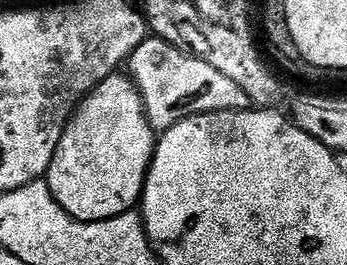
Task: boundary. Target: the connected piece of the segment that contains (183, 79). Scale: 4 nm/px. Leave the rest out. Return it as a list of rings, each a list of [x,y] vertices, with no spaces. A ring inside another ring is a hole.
[[[148,38],[141,46],[137,46],[137,50],[131,55],[129,61],[129,75],[139,88],[151,127],[159,134],[167,132],[182,120],[189,119],[190,116],[200,116],[210,112],[245,112],[249,108],[245,90],[241,90],[237,82],[225,78],[225,74],[209,66],[209,62],[201,62],[201,58],[187,56],[181,50],[169,46],[169,42],[164,40]]]

